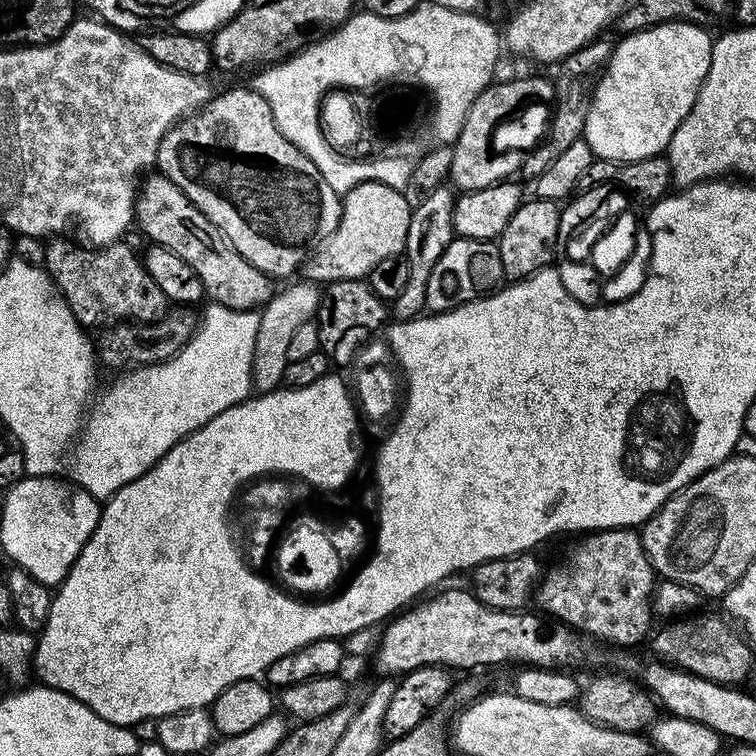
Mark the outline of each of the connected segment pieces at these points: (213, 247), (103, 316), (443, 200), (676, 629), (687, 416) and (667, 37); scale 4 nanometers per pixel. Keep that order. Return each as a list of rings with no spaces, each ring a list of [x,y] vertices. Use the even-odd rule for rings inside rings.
[[[149,175],[138,189],[135,219],[138,228],[140,224],[151,243],[161,244],[166,250],[174,250],[182,262],[188,263],[196,271],[198,278],[202,278],[202,286],[209,301],[239,312],[263,308],[274,295],[273,277],[250,266],[250,262],[246,262],[246,258],[242,258],[242,254],[230,246],[218,226],[214,226],[214,222],[210,222],[210,218],[206,218],[206,214],[202,214],[202,210],[198,210],[198,206],[194,206],[186,194],[182,194],[182,190],[170,177],[155,175]]]
[[[56,238],[45,250],[43,267],[81,326],[92,329],[99,324],[112,326],[117,322],[154,324],[168,313],[170,302],[166,294],[162,294],[154,278],[144,269],[138,252],[124,243],[81,246]]]
[[[445,186],[434,190],[418,206],[412,209],[410,214],[410,230],[406,234],[403,256],[410,262],[410,279],[406,282],[402,294],[394,302],[394,316],[397,321],[414,320],[421,315],[426,308],[426,282],[430,282],[430,273],[434,266],[438,266],[438,258],[446,254],[446,246],[456,236],[454,230],[454,206],[456,196],[451,187]],[[452,191],[452,192],[451,192]]]
[[[692,614],[687,618],[676,618],[665,623],[665,628],[656,637],[651,637],[652,648],[657,652],[653,653],[661,661],[681,668],[683,672],[712,680],[715,684],[743,685],[743,680],[752,668],[753,645],[723,615],[700,615]]]
[[[680,384],[648,388],[648,392],[640,392],[640,396],[632,400],[632,408],[628,408],[628,416],[624,416],[624,436],[620,436],[620,472],[624,472],[628,480],[636,480],[636,484],[668,484],[668,480],[676,476],[676,468],[692,456],[692,444],[696,444],[696,416],[692,416],[692,408],[688,408],[688,400],[684,400],[684,388],[680,388]]]
[[[675,20],[674,22],[666,22],[659,24],[653,28],[643,28],[640,32],[633,32],[625,35],[621,44],[617,43],[612,49],[612,57],[609,58],[608,64],[601,72],[599,80],[596,81],[596,89],[592,95],[592,105],[590,106],[590,114],[586,118],[586,130],[582,139],[590,146],[593,157],[602,160],[645,160],[651,156],[661,155],[667,149],[670,138],[674,134],[674,130],[678,130],[678,126],[686,118],[686,114],[690,114],[690,110],[696,101],[698,90],[702,86],[702,82],[706,78],[706,74],[710,70],[710,62],[712,61],[712,41],[713,37],[708,36],[709,29],[698,24],[688,24],[684,20]]]

